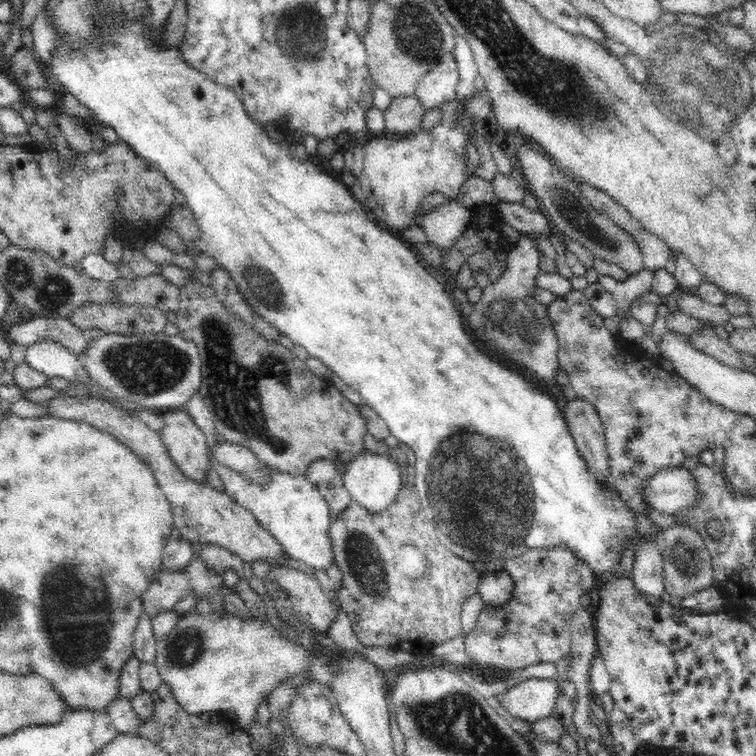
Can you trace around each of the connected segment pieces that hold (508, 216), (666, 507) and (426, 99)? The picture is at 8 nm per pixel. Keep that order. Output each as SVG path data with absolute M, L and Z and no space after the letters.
M500 202L497 204L497 214L503 222L522 233L545 234L549 237L555 232L548 217L539 210L530 210L523 203Z
M684 467L662 469L641 486L641 496L650 509L665 515L686 510L697 499L697 480Z
M453 54L444 55L433 70L422 75L415 92L416 100L423 109L431 111L450 98L455 98L458 75L457 60Z

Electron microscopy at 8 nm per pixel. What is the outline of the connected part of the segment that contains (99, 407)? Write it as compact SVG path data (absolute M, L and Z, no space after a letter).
M54 396L52 400L46 401L46 410L50 416L56 416L62 420L90 423L96 429L106 431L118 438L118 441L124 442L134 450L134 453L140 455L142 461L152 467L154 475L158 478L158 485L165 491L167 500L173 508L173 522L180 532L180 538L192 544L194 542L218 544L218 546L234 552L236 556L240 556L244 560L244 564L264 560L264 562L274 562L282 568L286 551L277 542L277 539L273 538L270 532L266 531L246 508L239 506L226 493L216 491L208 483L202 485L199 482L190 481L189 478L185 478L183 474L179 473L177 466L167 453L166 445L159 433L150 429L138 417L133 417L110 403L92 396L74 396L74 398L72 396Z

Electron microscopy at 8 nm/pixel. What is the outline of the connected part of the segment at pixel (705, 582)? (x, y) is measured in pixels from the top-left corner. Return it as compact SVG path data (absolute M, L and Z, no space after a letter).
M672 526L663 530L661 535L663 544L663 583L665 591L675 597L685 597L698 590L712 587L712 563L710 563L710 552L703 539L691 529Z

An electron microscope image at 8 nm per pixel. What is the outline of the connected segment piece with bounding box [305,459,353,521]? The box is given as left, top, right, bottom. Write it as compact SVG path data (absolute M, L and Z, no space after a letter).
M318 459L311 462L306 469L305 477L329 504L331 521L338 520L340 514L353 502L343 481L347 464L336 459Z

